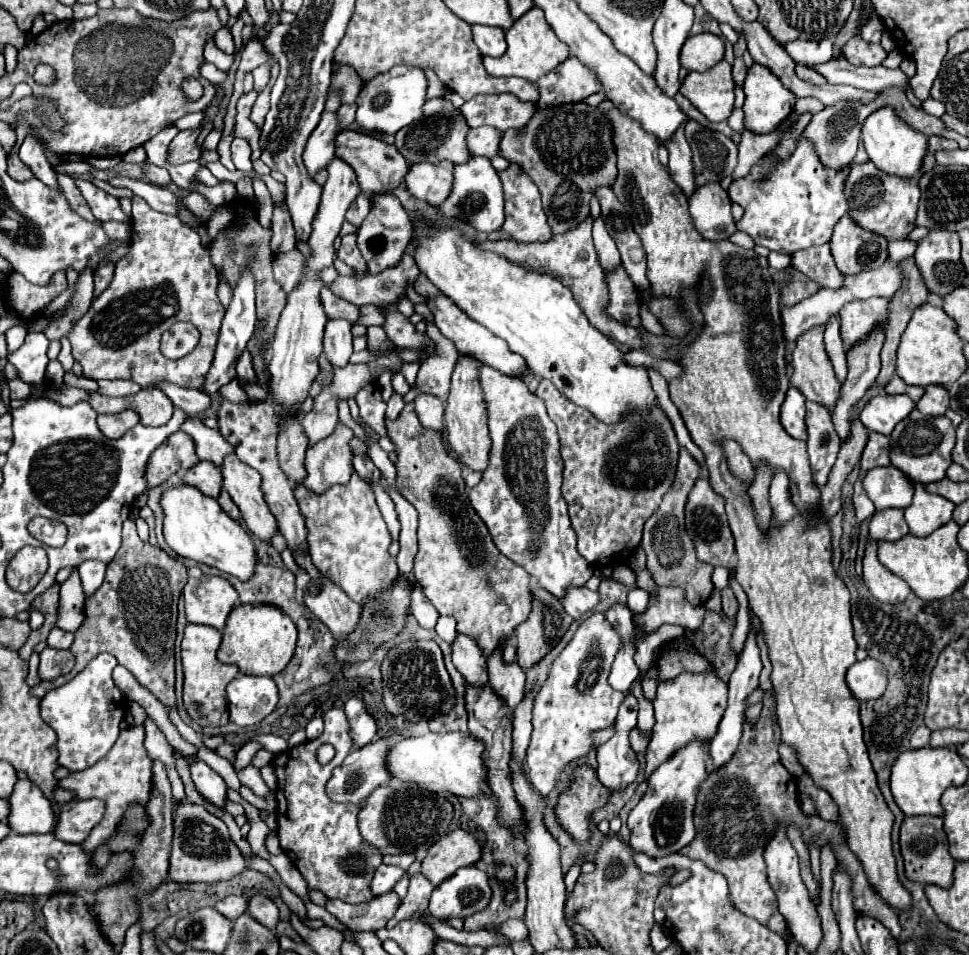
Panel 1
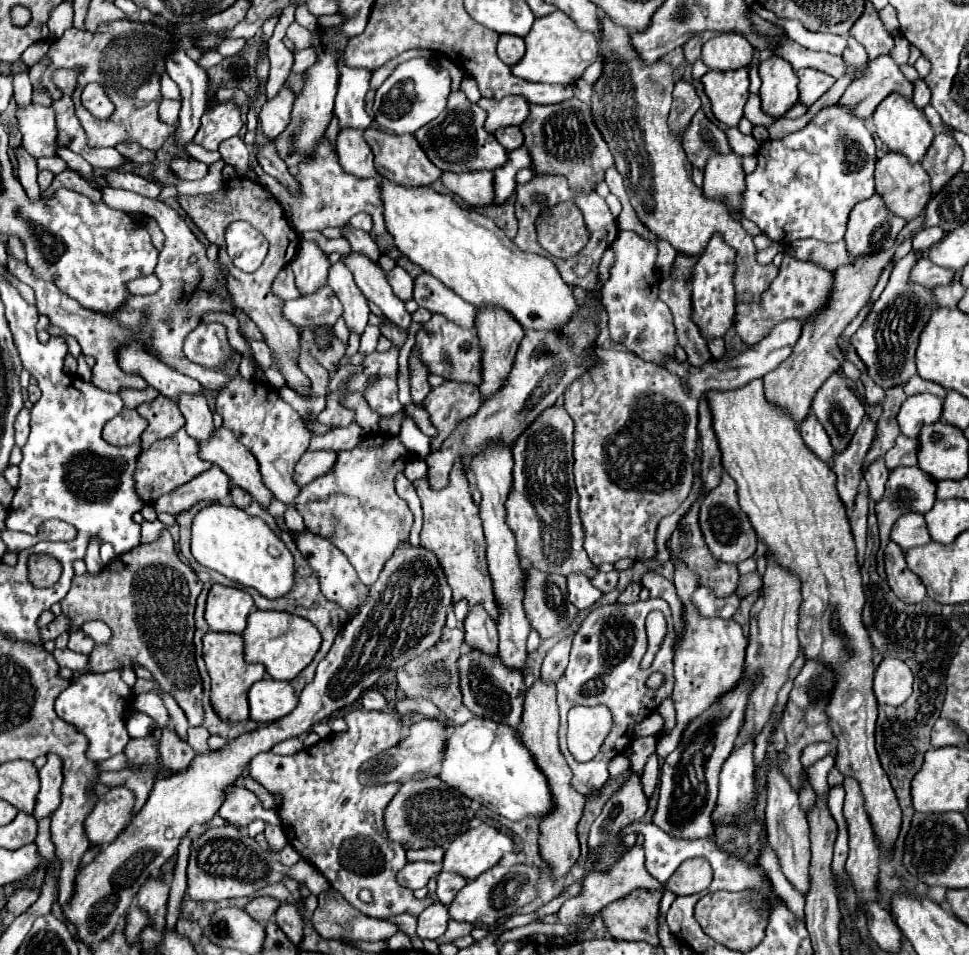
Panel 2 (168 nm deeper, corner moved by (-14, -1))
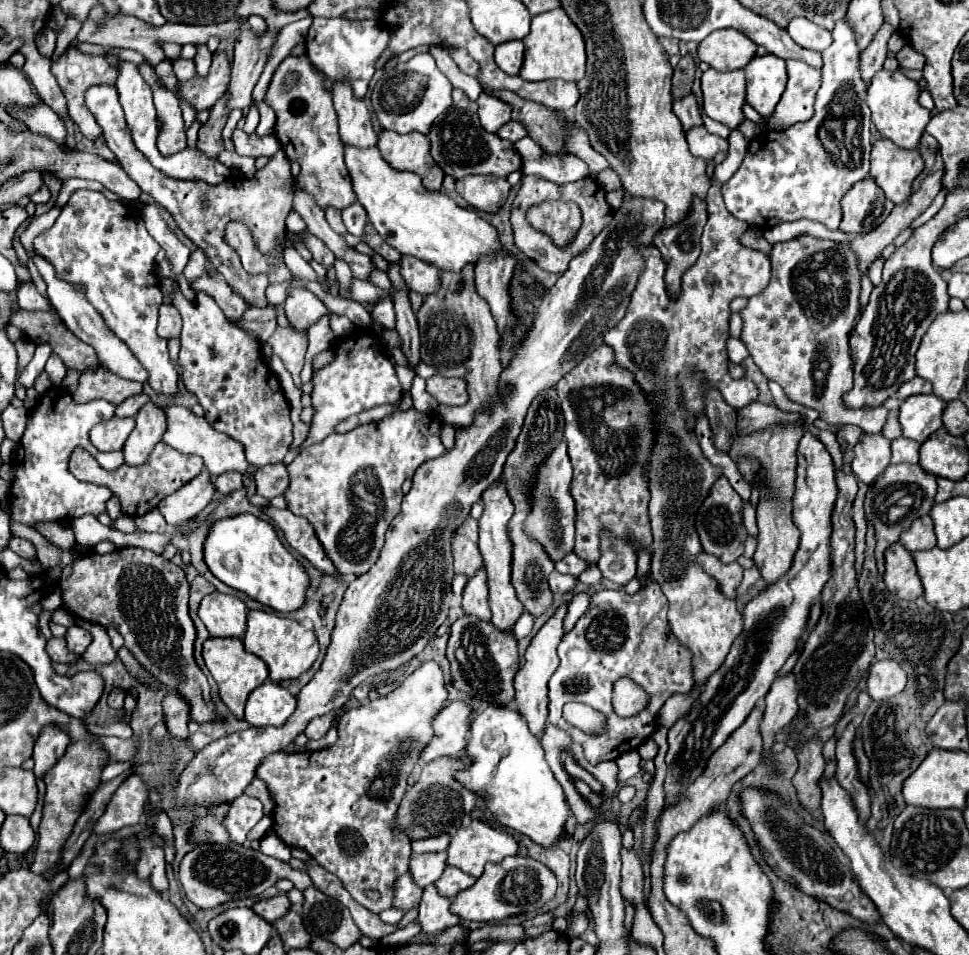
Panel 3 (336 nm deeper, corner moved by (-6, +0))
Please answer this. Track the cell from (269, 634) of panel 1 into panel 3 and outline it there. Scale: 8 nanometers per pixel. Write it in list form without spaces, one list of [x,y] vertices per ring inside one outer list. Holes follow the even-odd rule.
[[[251,610],[247,614],[247,630],[243,636],[243,644],[245,644],[247,652],[259,656],[267,664],[269,678],[273,682],[301,676],[303,672],[307,672],[313,666],[313,662],[317,660],[317,654],[319,654],[319,644],[311,630],[305,630],[295,620],[279,618],[279,616],[267,614],[263,610]]]

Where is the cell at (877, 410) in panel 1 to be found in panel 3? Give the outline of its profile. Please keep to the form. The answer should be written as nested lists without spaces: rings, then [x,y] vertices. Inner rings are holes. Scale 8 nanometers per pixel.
[[[933,394],[909,396],[899,410],[903,436],[917,442],[925,442],[933,432],[937,432],[943,426],[941,420],[943,410],[945,410],[945,402]]]

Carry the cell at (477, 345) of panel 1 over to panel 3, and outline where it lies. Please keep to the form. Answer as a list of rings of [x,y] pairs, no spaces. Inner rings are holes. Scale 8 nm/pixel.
[[[403,256],[399,266],[409,290],[415,290],[423,296],[439,290],[439,268],[423,264],[423,260],[415,260],[413,256]]]

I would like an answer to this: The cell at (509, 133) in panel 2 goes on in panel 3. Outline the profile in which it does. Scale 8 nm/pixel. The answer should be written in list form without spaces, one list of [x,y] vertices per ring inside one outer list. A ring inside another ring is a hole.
[[[507,122],[499,132],[497,132],[503,140],[509,140],[509,142],[517,142],[517,140],[521,140],[523,136],[527,136],[527,130],[523,128],[523,124],[519,124],[519,122]]]

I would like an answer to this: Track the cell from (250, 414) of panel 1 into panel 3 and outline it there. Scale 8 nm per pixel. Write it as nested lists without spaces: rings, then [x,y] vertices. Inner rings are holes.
[[[171,278],[163,280],[161,288],[183,316],[179,350],[181,380],[183,386],[197,396],[205,410],[205,420],[215,430],[237,440],[243,446],[249,464],[265,466],[281,462],[293,440],[289,402],[277,376],[261,354],[259,340],[229,324],[211,296],[199,292],[197,300],[189,302]]]

